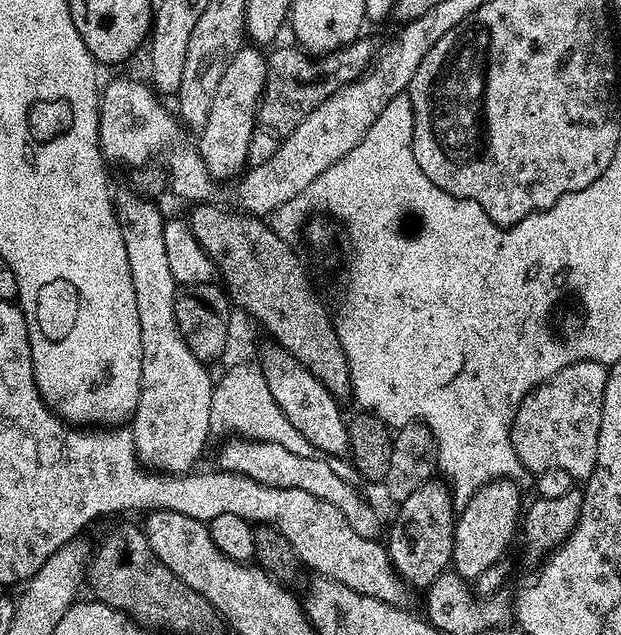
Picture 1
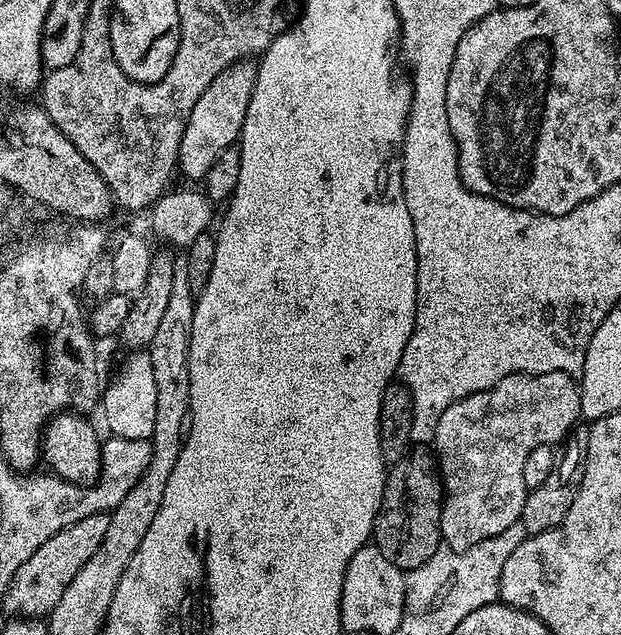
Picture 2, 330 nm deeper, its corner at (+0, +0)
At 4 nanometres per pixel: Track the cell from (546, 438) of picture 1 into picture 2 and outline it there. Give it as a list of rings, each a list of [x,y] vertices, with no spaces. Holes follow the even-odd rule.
[[[515,372],[509,377],[502,378],[500,382],[491,389],[484,389],[478,393],[472,393],[468,397],[462,398],[458,402],[454,402],[442,414],[442,418],[438,418],[434,439],[436,439],[436,452],[440,455],[440,472],[444,475],[444,496],[442,492],[442,504],[444,500],[444,509],[440,512],[440,524],[438,520],[438,532],[444,535],[444,540],[449,549],[454,552],[467,552],[468,549],[486,544],[492,541],[498,534],[502,534],[502,530],[506,530],[506,526],[514,526],[521,519],[524,511],[524,503],[528,497],[529,488],[526,486],[526,478],[522,478],[522,466],[526,466],[526,458],[530,454],[530,450],[534,450],[543,444],[559,445],[559,440],[575,426],[576,420],[581,419],[580,414],[580,390],[577,381],[573,377],[568,376],[565,372],[547,372],[546,374],[538,374],[531,376],[525,372]]]

